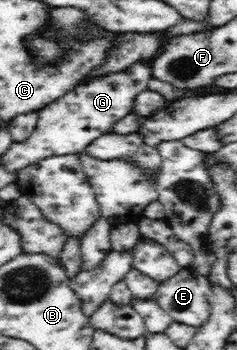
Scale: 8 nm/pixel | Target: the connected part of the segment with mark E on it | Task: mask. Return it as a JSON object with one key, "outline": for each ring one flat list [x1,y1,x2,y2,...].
{"outline":[[182,269,159,283,153,300,174,321,199,327,211,313,211,286,204,276,191,269]]}

